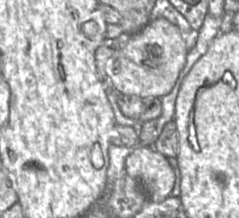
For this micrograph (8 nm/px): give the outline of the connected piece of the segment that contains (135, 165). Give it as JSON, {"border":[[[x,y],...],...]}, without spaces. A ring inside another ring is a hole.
{"border":[[[141,146],[125,159],[125,173],[136,179],[148,201],[164,201],[173,189],[175,174],[167,158],[153,146]]]}

